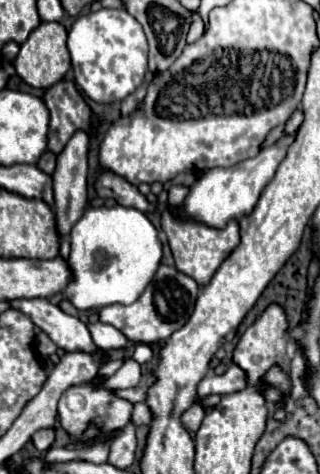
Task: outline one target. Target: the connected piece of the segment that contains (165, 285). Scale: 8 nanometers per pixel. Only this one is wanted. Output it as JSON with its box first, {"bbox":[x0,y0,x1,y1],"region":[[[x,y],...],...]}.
{"bbox":[99,266,199,344],"region":[[[159,266],[153,282],[145,288],[145,292],[129,306],[113,304],[99,310],[99,320],[105,324],[115,326],[121,330],[127,340],[131,342],[143,342],[143,344],[155,344],[161,340],[167,340],[175,330],[179,330],[191,316],[195,308],[195,300],[199,294],[199,284],[179,272],[175,266]]]}

